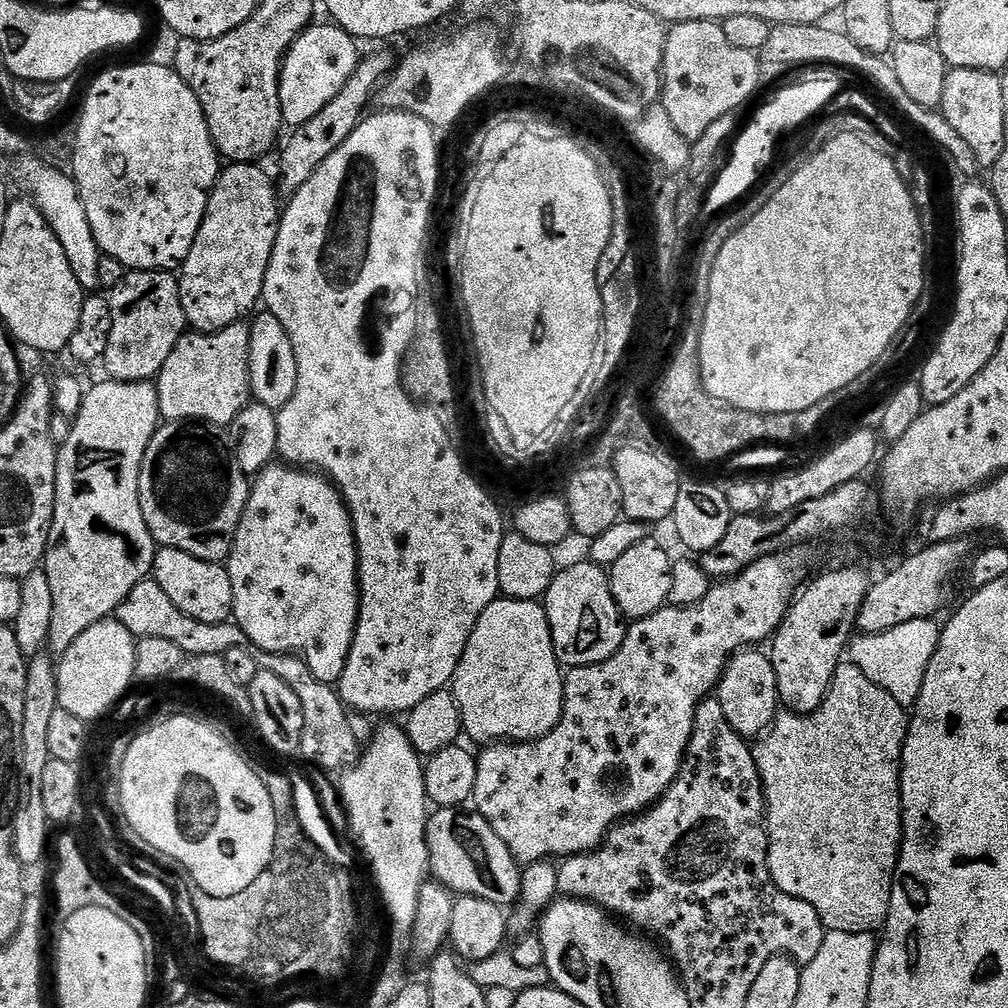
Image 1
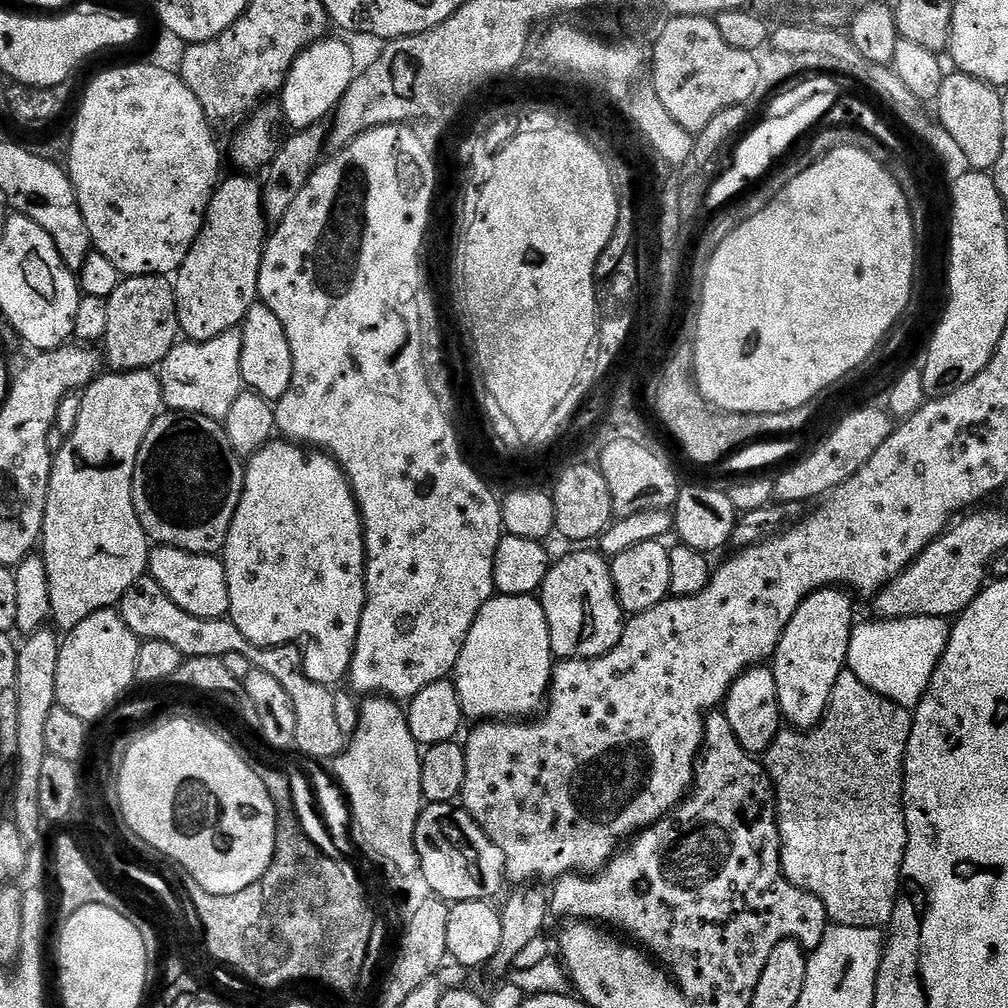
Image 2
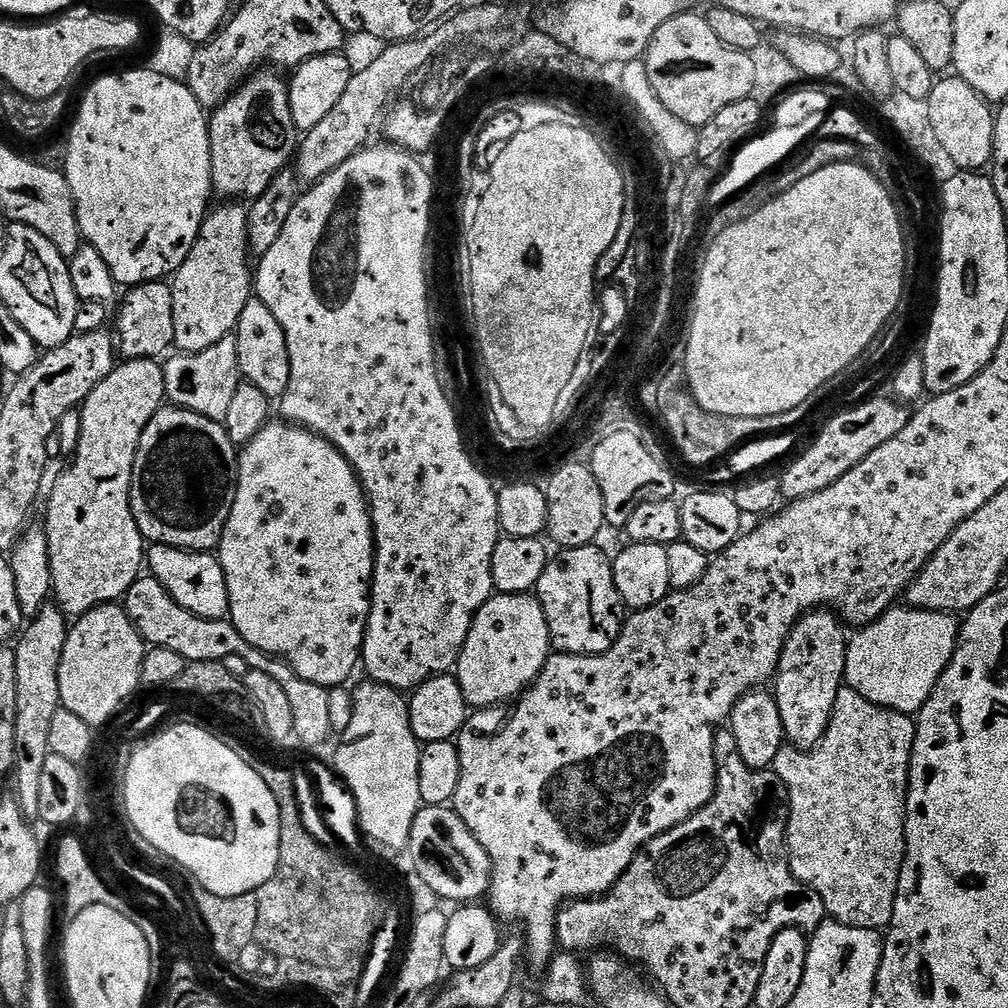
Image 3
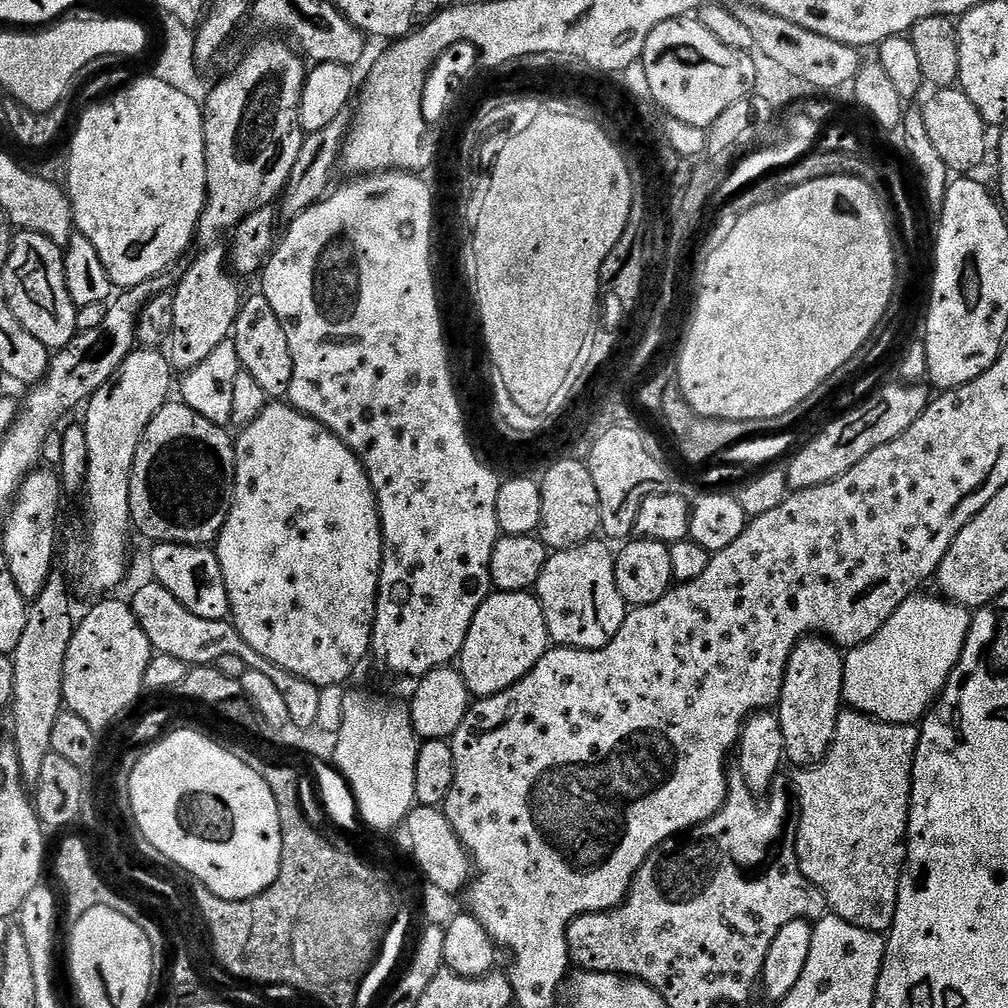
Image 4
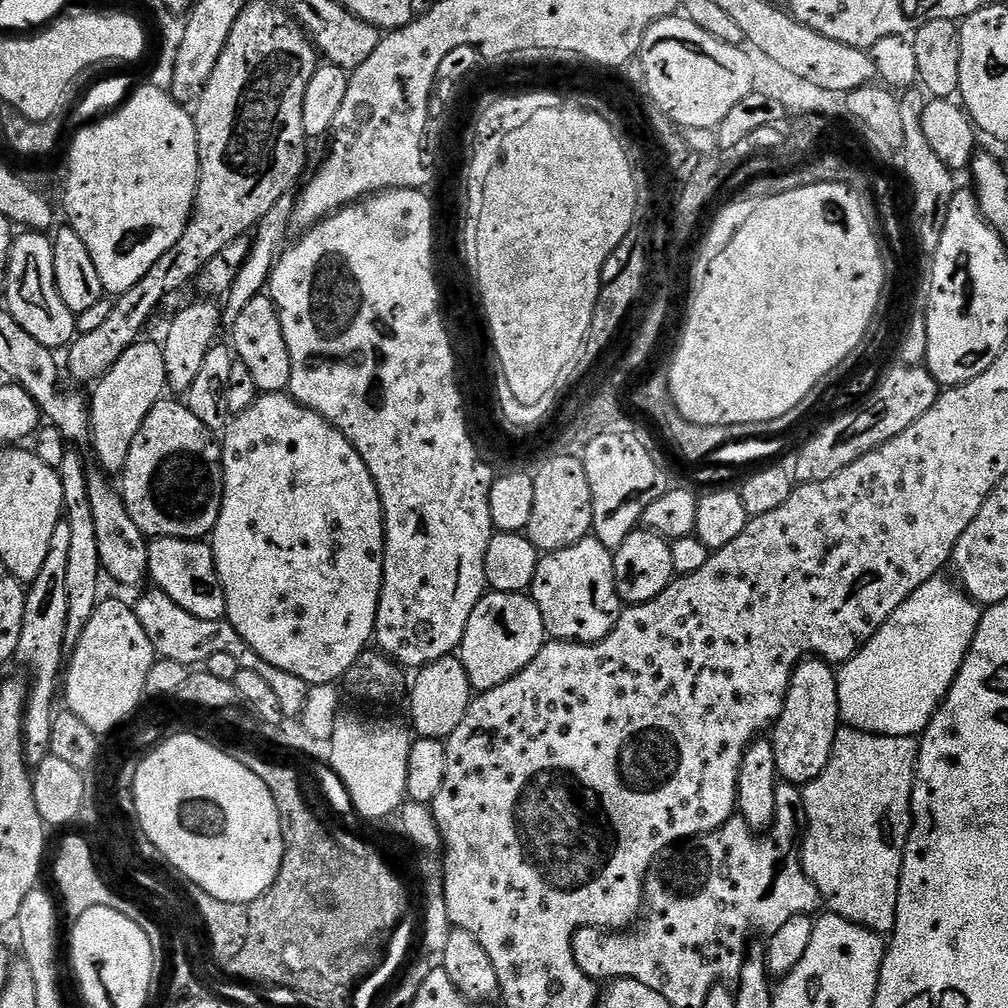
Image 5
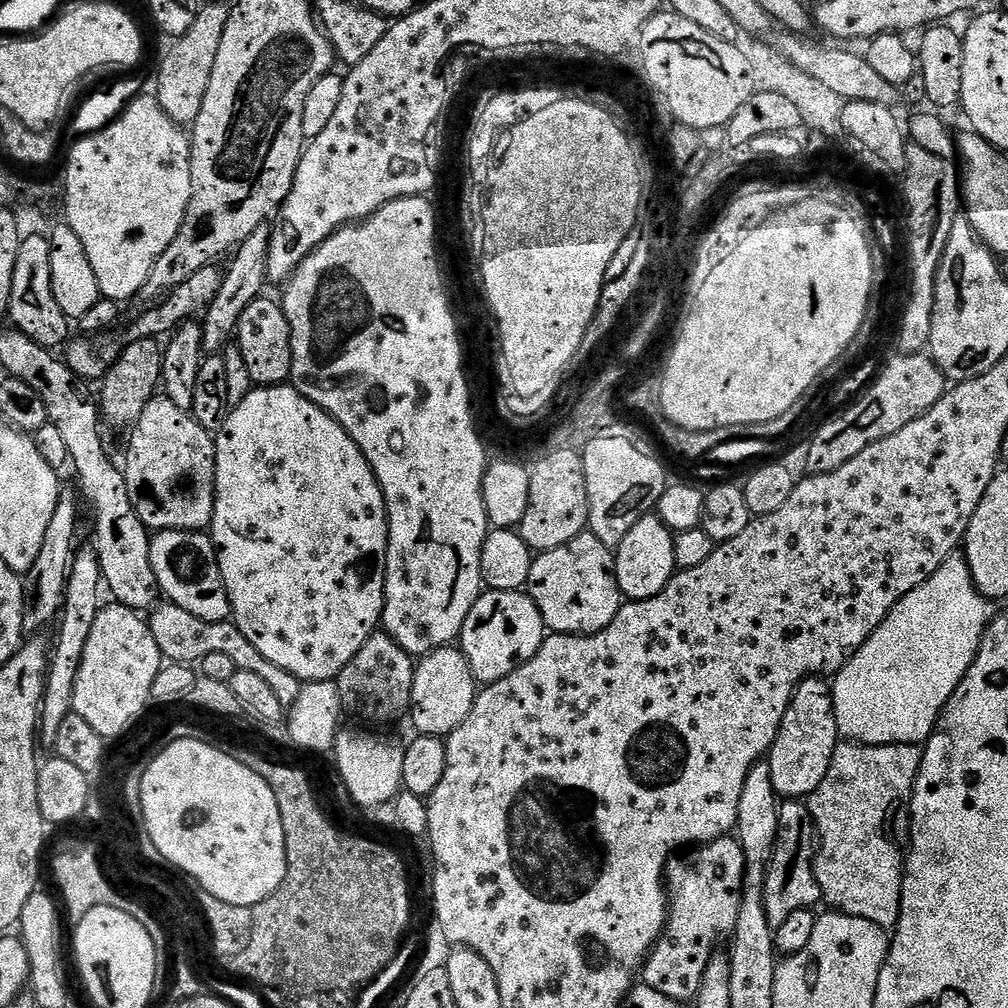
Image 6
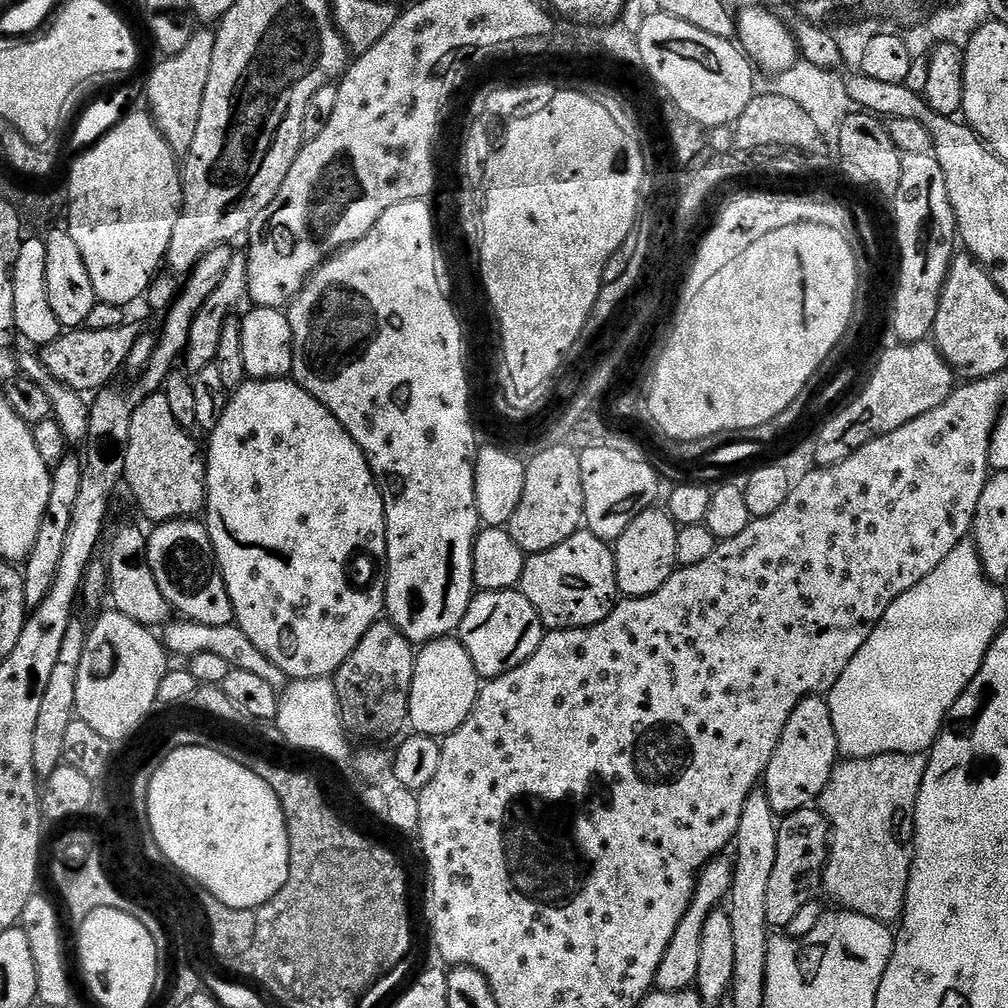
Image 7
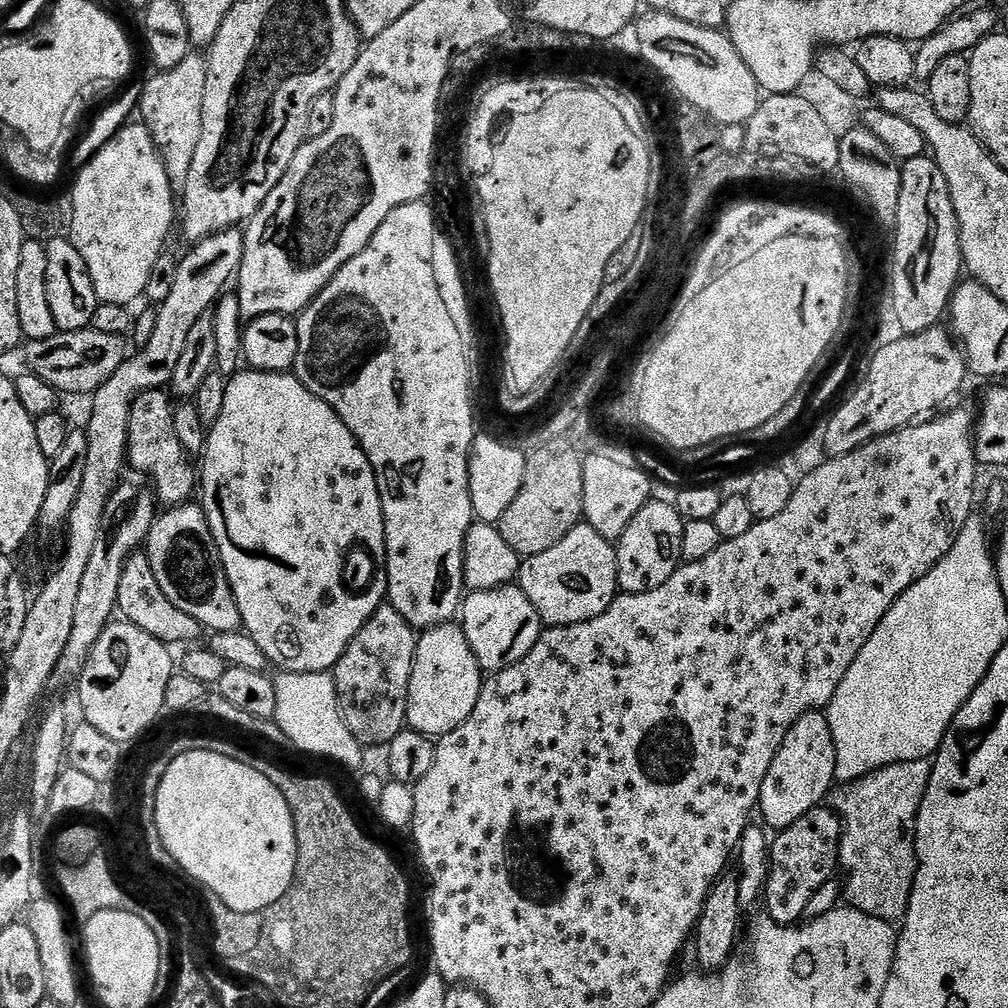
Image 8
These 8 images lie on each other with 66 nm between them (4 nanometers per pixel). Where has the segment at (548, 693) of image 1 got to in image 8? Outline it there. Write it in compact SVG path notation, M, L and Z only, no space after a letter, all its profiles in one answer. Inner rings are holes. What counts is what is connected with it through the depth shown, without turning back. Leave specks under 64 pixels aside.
M505 586L468 592L462 601L462 627L481 669L491 674L522 662L522 658L534 650L534 642L538 642L542 631L542 621L538 610L530 606L530 598L526 598L519 586Z

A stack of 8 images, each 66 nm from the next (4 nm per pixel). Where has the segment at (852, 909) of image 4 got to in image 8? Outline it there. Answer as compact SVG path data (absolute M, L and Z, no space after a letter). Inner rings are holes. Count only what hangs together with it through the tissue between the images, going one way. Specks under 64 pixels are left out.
M931 759L898 762L857 780L841 783L831 793L831 807L842 818L838 865L844 871L842 896L847 907L862 910L862 914L870 914L879 920L903 921L916 877L916 815L922 806L931 773Z

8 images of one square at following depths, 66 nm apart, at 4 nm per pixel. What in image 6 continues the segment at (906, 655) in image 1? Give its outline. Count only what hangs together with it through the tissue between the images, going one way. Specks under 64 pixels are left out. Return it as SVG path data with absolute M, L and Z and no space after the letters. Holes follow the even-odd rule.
M954 554L950 558L946 558L946 562L942 562L942 566L938 566L938 570L934 570L934 574L930 578L926 578L926 582L922 582L922 586L910 590L910 594L906 594L906 598L898 601L894 606L894 610L890 610L890 614L882 622L882 626L878 626L878 630L874 630L874 634L870 634L868 641L848 659L846 666L835 673L830 687L832 690L832 701L834 702L834 714L836 715L841 737L845 741L854 744L923 745L928 737L931 736L933 730L935 730L937 722L940 721L940 712L946 706L946 702L951 698L954 690L962 682L962 678L970 670L970 666L980 649L984 631L988 629L988 625L992 622L994 615L994 609L992 608L994 608L993 601L986 599L977 590L976 583L972 581L968 562L964 559L963 555Z

